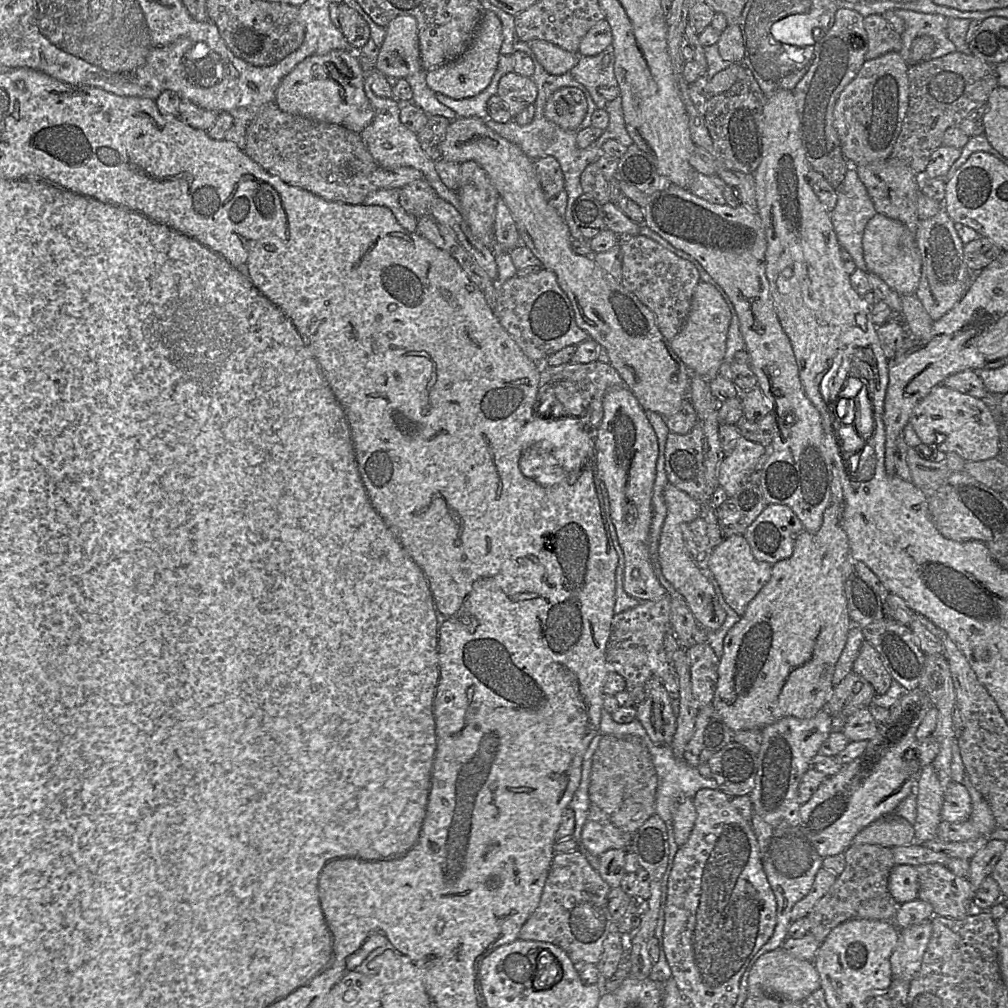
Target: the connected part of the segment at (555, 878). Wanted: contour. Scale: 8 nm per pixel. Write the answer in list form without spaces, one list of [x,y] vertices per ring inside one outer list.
[[[579,851],[555,853],[536,910],[521,927],[518,938],[552,943],[563,949],[579,972],[587,964],[599,962],[603,943],[614,928],[614,921],[608,909],[608,894],[611,887],[601,878]]]

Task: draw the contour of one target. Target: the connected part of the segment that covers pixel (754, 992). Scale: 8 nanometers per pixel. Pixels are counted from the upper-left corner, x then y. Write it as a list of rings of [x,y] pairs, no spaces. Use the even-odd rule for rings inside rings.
[[[781,947],[763,954],[748,978],[748,997],[772,997],[781,1002],[803,1002],[819,988],[820,978],[813,962],[795,957]]]

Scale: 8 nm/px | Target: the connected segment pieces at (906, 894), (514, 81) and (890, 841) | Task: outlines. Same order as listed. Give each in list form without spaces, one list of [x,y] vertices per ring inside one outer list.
[[[908,864],[895,865],[890,872],[888,890],[898,904],[918,898],[919,879],[917,869]]]
[[[510,72],[500,79],[496,95],[506,103],[514,118],[526,107],[534,104],[537,98],[537,87],[532,78]]]
[[[896,814],[883,816],[862,829],[854,838],[853,844],[874,844],[884,847],[897,847],[911,844],[915,840],[914,824]]]

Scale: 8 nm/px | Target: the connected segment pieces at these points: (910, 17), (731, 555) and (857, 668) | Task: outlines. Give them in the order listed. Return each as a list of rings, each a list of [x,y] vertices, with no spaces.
[[[895,8],[892,10],[905,23],[905,29],[900,34],[902,40],[900,55],[908,64],[910,63],[912,41],[918,36],[928,35],[934,39],[935,49],[928,56],[930,59],[956,50],[954,43],[947,37],[947,17],[910,9]]]
[[[743,535],[725,538],[722,543],[714,547],[708,564],[726,603],[739,616],[745,613],[749,603],[770,580],[772,574],[772,564],[757,560]]]
[[[866,640],[860,648],[852,671],[867,680],[878,695],[885,694],[893,680],[879,653]]]

